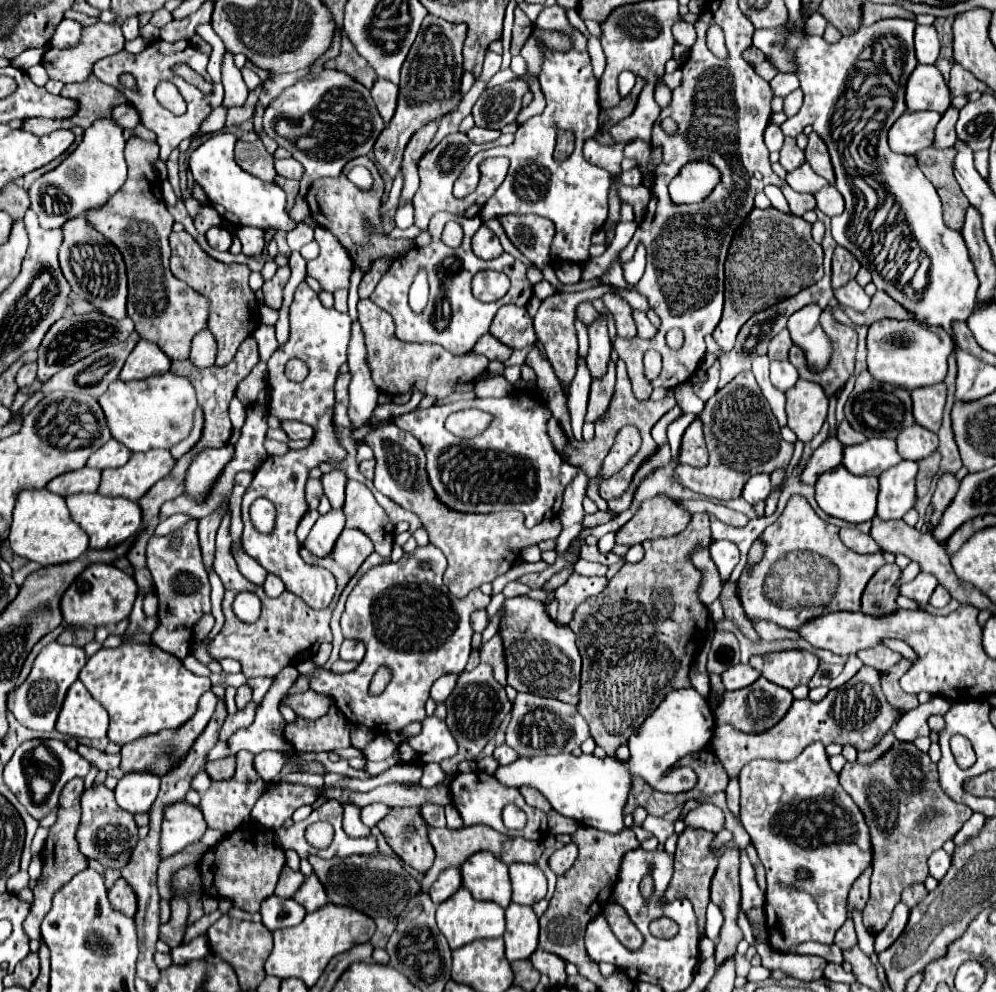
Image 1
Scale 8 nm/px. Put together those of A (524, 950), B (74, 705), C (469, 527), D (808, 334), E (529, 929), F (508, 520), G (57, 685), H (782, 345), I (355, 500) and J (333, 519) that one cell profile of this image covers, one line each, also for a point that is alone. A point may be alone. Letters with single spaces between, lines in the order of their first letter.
A E
B
C F
D
G
H
I
J

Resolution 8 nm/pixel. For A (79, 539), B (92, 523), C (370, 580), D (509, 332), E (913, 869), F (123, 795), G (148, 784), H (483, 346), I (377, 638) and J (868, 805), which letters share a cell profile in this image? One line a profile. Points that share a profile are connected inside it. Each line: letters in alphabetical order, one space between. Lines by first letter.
A
B
C I
D
E J
F G
H

